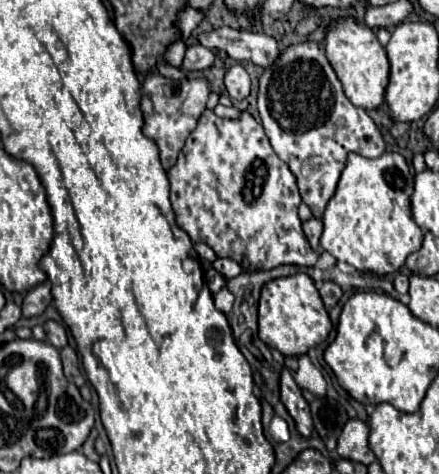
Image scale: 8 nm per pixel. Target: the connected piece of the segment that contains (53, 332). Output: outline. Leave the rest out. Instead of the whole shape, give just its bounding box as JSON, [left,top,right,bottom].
[43,321,67,349]

